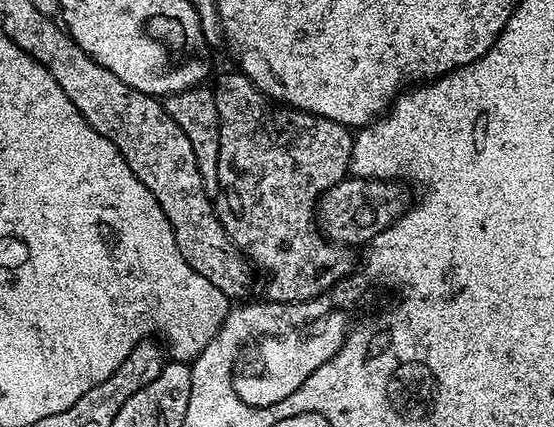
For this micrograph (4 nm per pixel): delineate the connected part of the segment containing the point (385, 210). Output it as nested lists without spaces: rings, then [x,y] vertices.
[[[347,176],[338,181],[331,189],[322,194],[316,210],[320,229],[329,240],[337,245],[355,247],[373,242],[376,235],[380,235],[399,221],[406,214],[408,202],[406,202],[405,184],[396,181],[376,181],[364,177]]]

